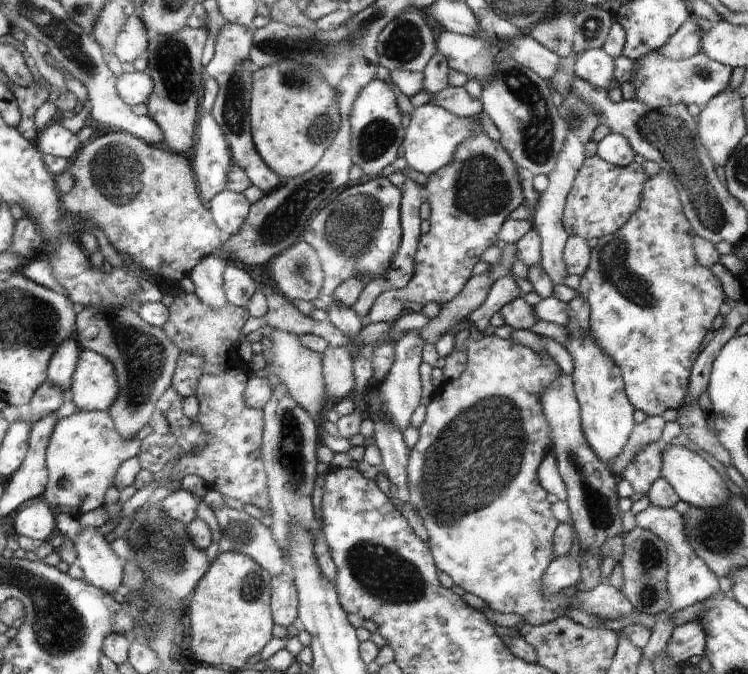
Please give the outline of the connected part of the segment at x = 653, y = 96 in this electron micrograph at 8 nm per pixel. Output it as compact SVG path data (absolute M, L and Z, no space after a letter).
M653 51L635 63L635 71L630 80L636 90L636 100L649 109L663 108L667 105L697 104L704 109L706 104L720 95L728 86L732 68L708 59L701 51L685 60L672 61L664 59L659 52Z

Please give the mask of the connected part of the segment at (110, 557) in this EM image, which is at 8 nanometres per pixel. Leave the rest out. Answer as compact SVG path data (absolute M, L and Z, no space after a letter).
M82 528L74 547L75 564L83 573L82 580L108 595L116 593L122 580L122 566L104 536L98 534L98 528Z

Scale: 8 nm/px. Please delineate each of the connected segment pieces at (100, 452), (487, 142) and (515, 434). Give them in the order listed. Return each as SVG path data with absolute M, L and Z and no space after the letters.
M80 411L72 416L59 420L54 435L48 448L47 462L49 465L50 484L44 494L44 500L52 508L56 506L68 506L72 508L75 516L79 517L104 504L104 492L114 486L114 476L120 466L129 459L139 456L142 442L137 438L122 439L115 430L113 421L107 411Z
M478 131L474 136L465 139L456 148L454 159L439 171L426 175L424 201L430 206L430 232L422 235L415 257L413 280L404 289L390 289L382 292L374 302L367 315L371 323L383 326L394 323L401 318L404 304L420 304L436 302L438 305L450 303L466 287L470 278L472 266L478 262L480 254L494 244L498 244L498 232L502 222L510 216L510 212L519 208L525 202L523 186L520 183L519 170L510 154L500 142L490 138L484 131Z
M489 335L482 340L474 342L469 340L467 343L466 370L454 382L447 382L435 392L434 398L430 400L426 408L426 419L419 428L419 440L416 446L410 450L410 464L408 466L409 480L409 500L408 502L416 508L418 514L424 520L428 530L429 548L432 552L436 565L440 572L445 572L454 581L454 585L460 586L466 593L472 593L486 602L489 609L498 613L515 613L524 618L525 623L530 625L542 625L557 617L568 616L573 622L582 624L587 628L602 627L601 622L606 619L598 619L596 616L587 614L579 609L570 609L569 602L573 601L573 596L578 592L576 587L565 589L556 597L548 597L543 590L545 589L543 576L552 561L552 538L555 538L555 532L558 530L558 522L550 514L550 504L546 500L546 489L540 486L538 480L538 471L542 466L546 446L550 444L549 427L544 419L542 405L539 404L539 397L545 391L551 382L561 372L552 358L542 359L536 355L530 348L525 348L520 344L515 344L509 339L500 339L495 335Z

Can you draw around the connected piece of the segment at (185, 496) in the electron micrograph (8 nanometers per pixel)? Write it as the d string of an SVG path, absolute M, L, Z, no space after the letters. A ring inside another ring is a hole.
M180 488L172 491L160 504L168 518L188 526L197 518L200 502L198 496Z

